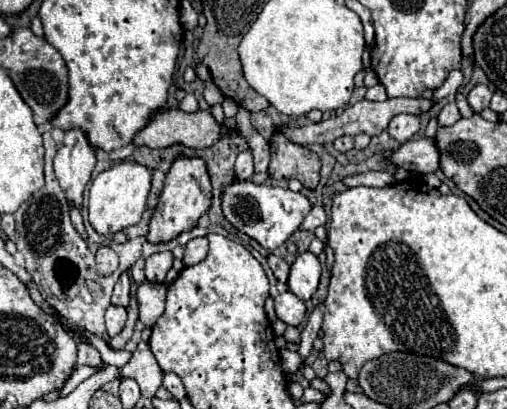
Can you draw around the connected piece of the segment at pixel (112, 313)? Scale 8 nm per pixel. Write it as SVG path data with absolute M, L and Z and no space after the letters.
M110 306L106 310L106 332L108 332L108 336L120 334L124 328L124 322L126 322L126 308Z

